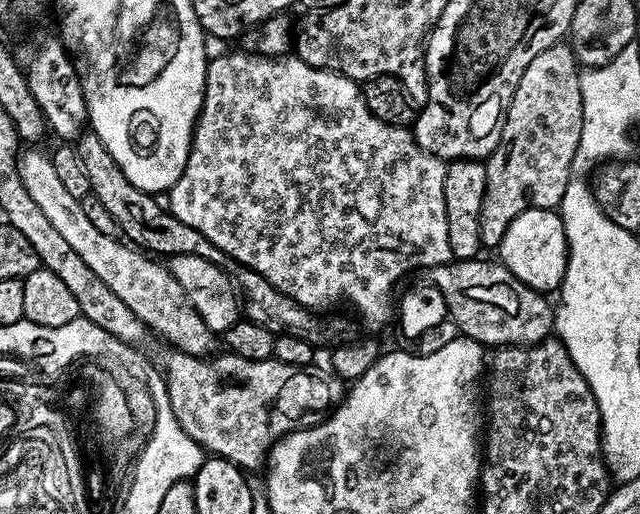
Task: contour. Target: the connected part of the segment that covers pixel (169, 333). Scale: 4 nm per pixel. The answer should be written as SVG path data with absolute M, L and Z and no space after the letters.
M38 149L28 150L19 156L18 165L18 173L28 195L47 216L48 223L67 240L76 255L88 264L92 273L106 287L111 288L153 334L156 332L166 339L171 348L197 357L213 354L217 350L217 334L207 327L203 317L192 307L189 297L171 275L169 268L154 262L157 260L146 256L140 249L97 230L89 222L81 198L69 194L65 186L61 185L53 160L47 154L45 156L36 151Z

